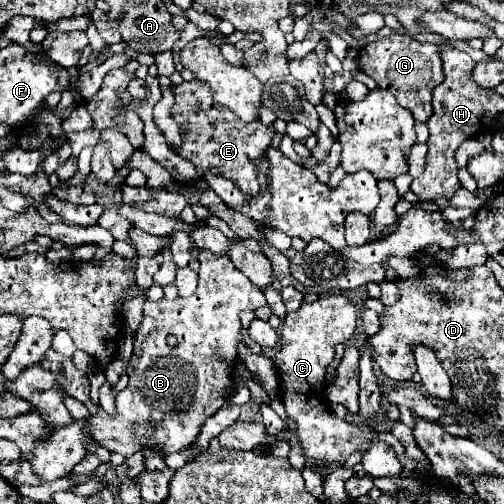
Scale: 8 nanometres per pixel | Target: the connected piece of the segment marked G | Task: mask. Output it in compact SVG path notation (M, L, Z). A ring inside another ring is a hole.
M390 34L386 38L380 38L376 42L366 44L358 54L358 66L364 74L376 80L380 88L390 90L396 100L412 112L416 122L426 122L432 114L432 90L440 84L444 78L442 64L436 52L434 44L418 42L408 34Z

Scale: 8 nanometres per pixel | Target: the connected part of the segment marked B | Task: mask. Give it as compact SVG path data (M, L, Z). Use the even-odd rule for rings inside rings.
M201 250L198 262L198 288L190 298L144 302L142 322L134 336L134 354L128 362L128 386L116 396L118 412L110 416L100 410L96 416L56 428L48 442L38 444L32 450L34 460L30 460L30 464L40 478L46 482L62 478L88 456L84 428L88 428L90 438L102 448L122 456L132 456L146 446L146 436L150 436L166 454L180 452L194 442L204 420L214 416L230 398L234 388L230 374L236 366L234 358L238 356L238 336L242 332L238 312L256 310L266 304L266 298L262 288L252 284L228 256L219 257ZM168 334L176 336L174 348L166 344Z

